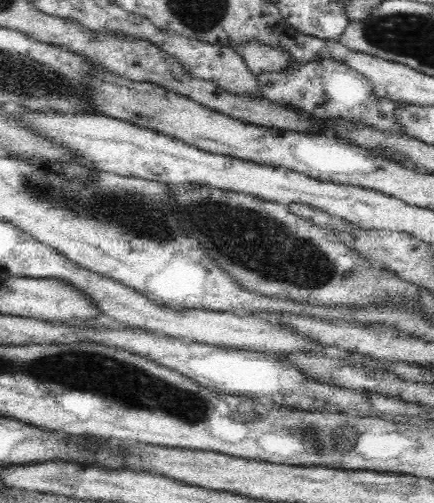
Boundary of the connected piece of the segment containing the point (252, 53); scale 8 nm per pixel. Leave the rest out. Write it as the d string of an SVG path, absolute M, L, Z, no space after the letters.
M250 42L234 49L246 62L249 70L254 74L279 72L288 66L290 56L280 48L266 47L260 42Z

